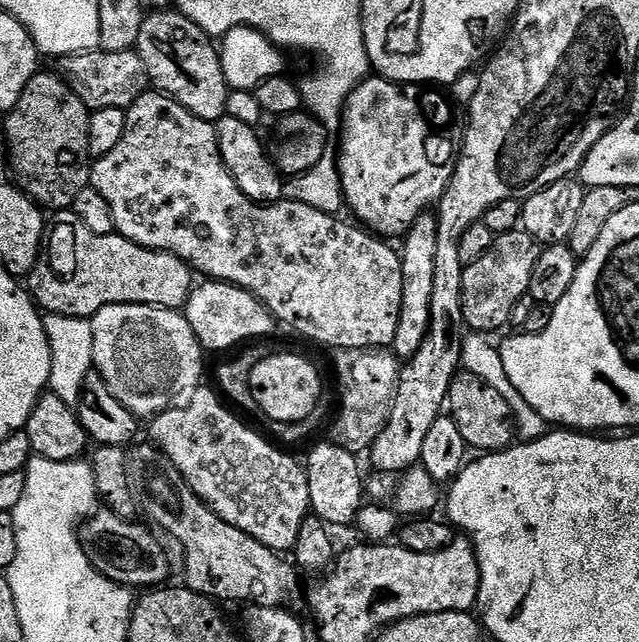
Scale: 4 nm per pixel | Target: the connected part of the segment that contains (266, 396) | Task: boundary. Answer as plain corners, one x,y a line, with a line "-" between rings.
292,352
269,354
250,374
250,394
253,405
261,408
276,424
305,423
320,400
320,372
304,356

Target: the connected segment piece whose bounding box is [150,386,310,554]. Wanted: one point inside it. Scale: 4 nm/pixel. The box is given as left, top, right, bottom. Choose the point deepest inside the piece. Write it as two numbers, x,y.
248,482

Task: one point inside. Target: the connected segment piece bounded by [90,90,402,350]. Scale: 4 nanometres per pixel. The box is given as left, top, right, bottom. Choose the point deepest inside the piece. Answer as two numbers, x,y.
166,184

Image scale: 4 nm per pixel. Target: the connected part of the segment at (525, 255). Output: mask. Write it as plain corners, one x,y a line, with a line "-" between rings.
523,230
507,232
493,239
490,250
478,258
478,262
467,265
462,274
462,314
464,323
473,333
476,334
493,334
499,330
503,324
507,325
512,318
514,306
524,296
528,295
530,286
530,277
534,274
534,262
538,262
542,248
537,244
536,239

